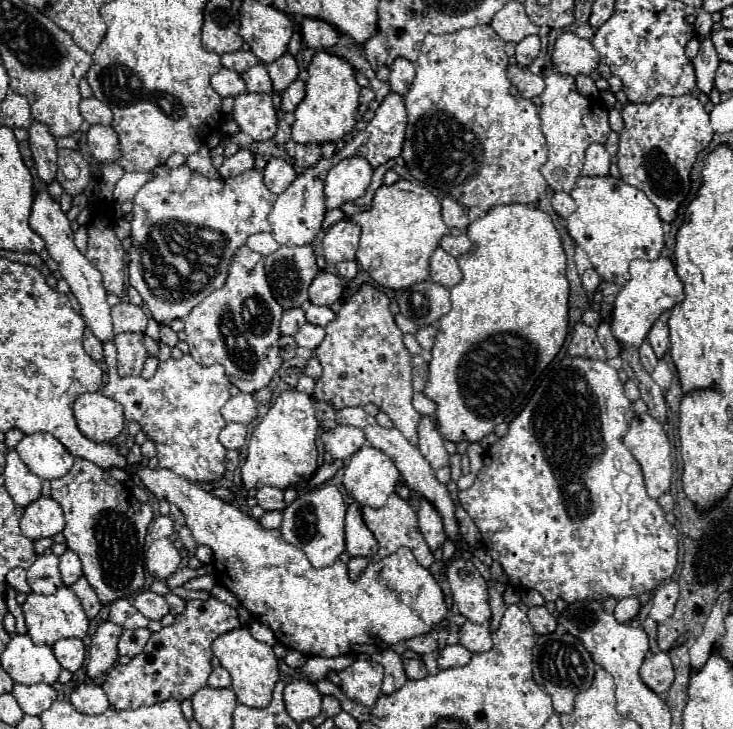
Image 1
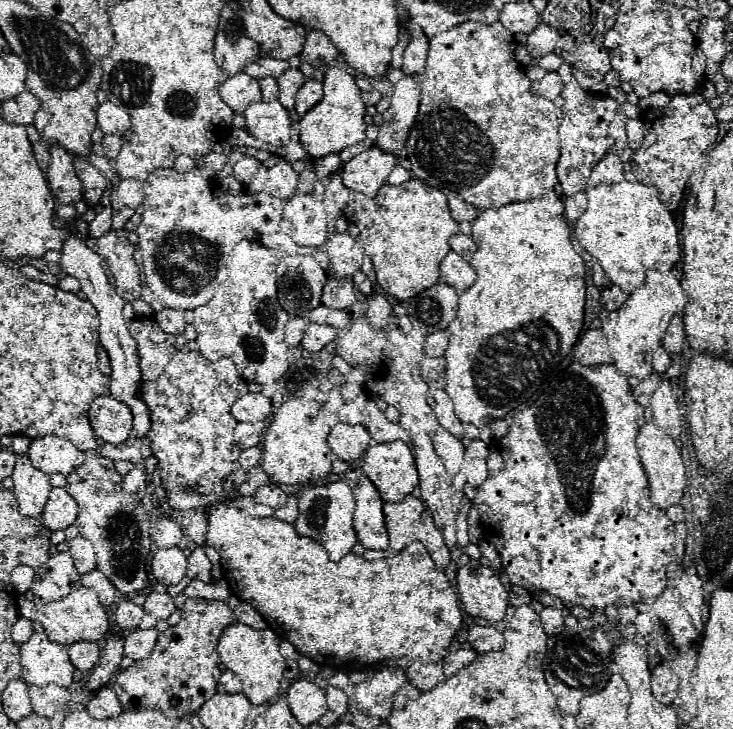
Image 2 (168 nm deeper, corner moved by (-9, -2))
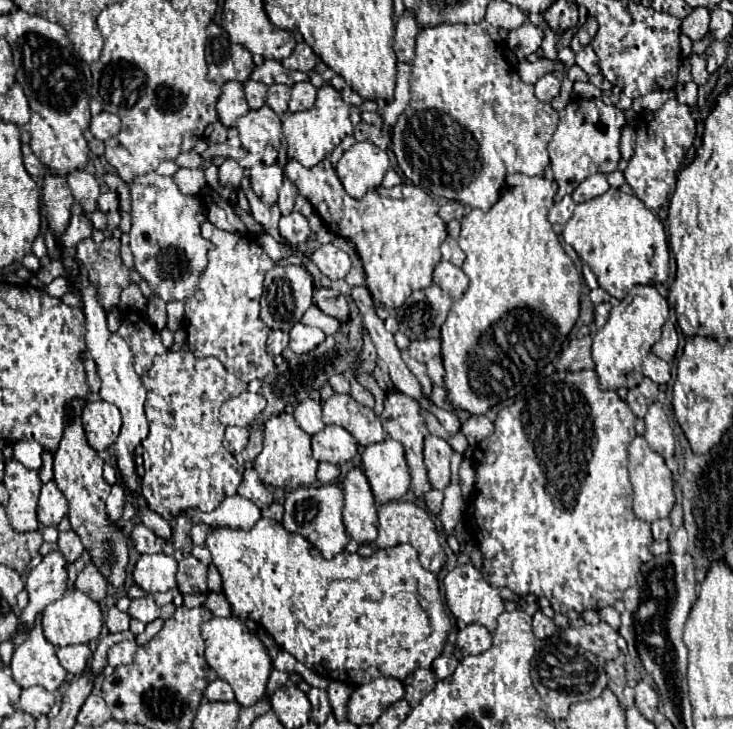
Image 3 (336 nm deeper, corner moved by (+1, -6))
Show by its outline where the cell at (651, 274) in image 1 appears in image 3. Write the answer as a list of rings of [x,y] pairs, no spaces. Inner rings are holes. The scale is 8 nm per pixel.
[[[636,285],[630,295],[612,307],[608,323],[594,335],[592,359],[602,389],[632,389],[642,381],[642,363],[652,345],[660,339],[660,329],[670,313],[666,297],[658,293],[654,285]]]

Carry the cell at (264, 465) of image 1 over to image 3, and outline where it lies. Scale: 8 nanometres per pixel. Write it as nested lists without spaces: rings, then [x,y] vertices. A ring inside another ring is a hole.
[[[278,413],[266,419],[264,423],[264,447],[262,453],[254,461],[254,469],[258,477],[272,487],[296,489],[296,487],[310,487],[316,483],[318,463],[312,457],[310,449],[310,435],[300,429],[292,413]]]

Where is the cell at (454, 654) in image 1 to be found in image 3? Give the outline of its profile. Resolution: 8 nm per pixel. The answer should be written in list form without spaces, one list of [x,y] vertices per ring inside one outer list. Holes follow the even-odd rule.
[[[440,655],[432,663],[432,671],[437,680],[443,680],[452,675],[459,661],[454,656]]]

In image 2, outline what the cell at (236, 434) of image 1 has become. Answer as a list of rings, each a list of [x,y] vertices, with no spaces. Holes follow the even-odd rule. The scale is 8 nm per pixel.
[[[238,423],[234,427],[234,441],[240,449],[246,447],[256,447],[260,443],[260,433],[254,429],[254,425],[250,423]]]

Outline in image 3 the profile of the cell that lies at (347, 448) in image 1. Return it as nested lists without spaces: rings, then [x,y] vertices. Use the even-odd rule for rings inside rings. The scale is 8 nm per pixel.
[[[326,425],[324,431],[312,435],[312,453],[316,461],[342,465],[352,461],[358,453],[358,443],[346,429],[338,425]]]

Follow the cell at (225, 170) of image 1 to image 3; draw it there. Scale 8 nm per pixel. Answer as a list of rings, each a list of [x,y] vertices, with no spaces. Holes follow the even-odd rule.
[[[226,159],[222,165],[220,165],[220,185],[226,187],[226,189],[238,189],[242,179],[244,179],[244,169],[238,165],[238,161],[234,159]]]

